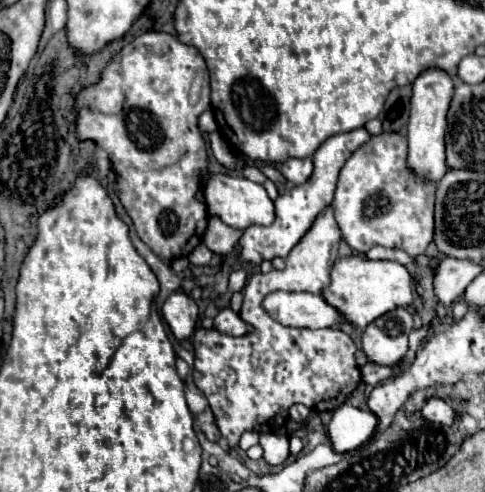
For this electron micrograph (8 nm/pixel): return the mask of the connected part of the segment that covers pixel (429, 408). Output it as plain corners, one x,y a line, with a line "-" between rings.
432,398
426,402
426,406
422,408
422,418
434,422
434,424
442,424
442,426
450,426
450,422
454,420
454,410
450,408
450,404
446,404
440,398

